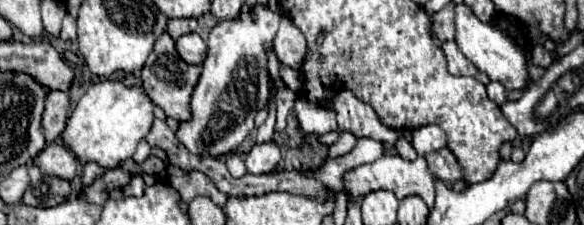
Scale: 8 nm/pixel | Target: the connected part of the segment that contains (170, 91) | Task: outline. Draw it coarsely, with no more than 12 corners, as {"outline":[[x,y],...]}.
{"outline":[[165,31],[143,65],[143,89],[187,121],[201,67],[179,59]]}

